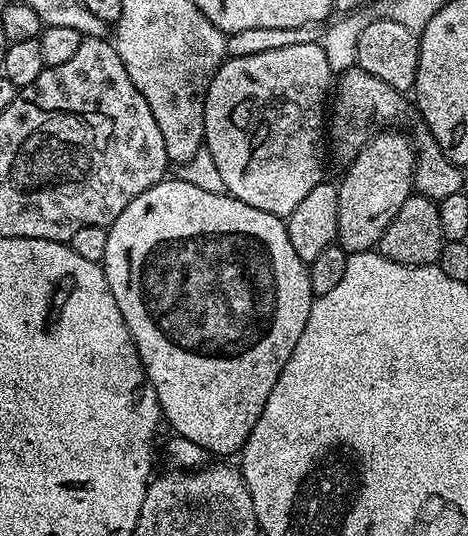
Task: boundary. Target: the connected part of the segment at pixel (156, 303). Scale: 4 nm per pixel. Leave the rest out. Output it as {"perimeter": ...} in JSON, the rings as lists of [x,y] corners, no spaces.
{"perimeter":[[[166,178],[143,190],[143,194],[131,201],[127,210],[123,210],[123,214],[108,225],[108,229],[107,254],[103,261],[107,286],[111,286],[115,302],[119,302],[127,330],[131,330],[141,365],[145,367],[145,376],[157,395],[164,423],[169,423],[176,435],[195,442],[206,454],[214,452],[217,455],[214,457],[229,458],[232,452],[233,455],[240,453],[251,430],[255,430],[255,422],[259,422],[259,414],[263,414],[263,406],[267,406],[267,398],[283,366],[287,366],[287,358],[291,358],[291,350],[295,350],[295,345],[299,343],[315,299],[308,267],[291,247],[285,220],[275,214],[267,214],[267,210],[255,210],[255,206],[247,206],[247,202],[239,202],[225,192],[199,190],[199,186],[191,186],[191,182],[186,180]]]}

